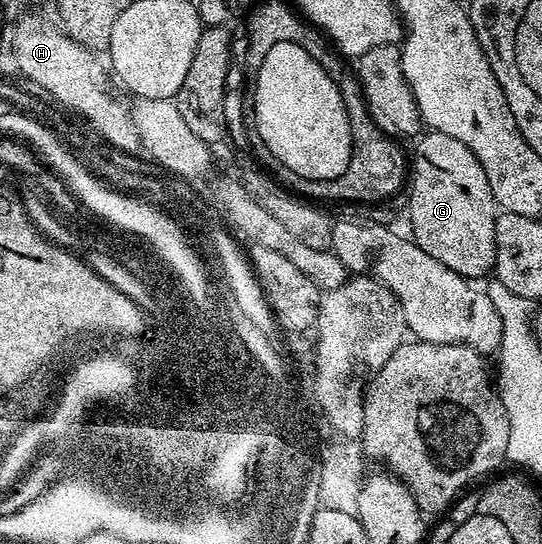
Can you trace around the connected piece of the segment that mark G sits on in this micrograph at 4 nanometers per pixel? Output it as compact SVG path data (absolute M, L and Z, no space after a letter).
M430 130L416 143L413 155L411 151L411 178L407 183L411 238L424 253L462 278L479 281L494 270L497 262L495 221L499 208L493 200L487 173L483 173L475 153L463 141L447 137L447 133Z

